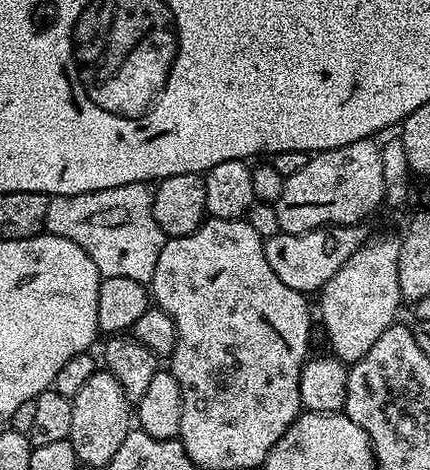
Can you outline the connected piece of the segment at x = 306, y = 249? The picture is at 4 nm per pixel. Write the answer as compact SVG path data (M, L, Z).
M360 225L351 227L315 227L312 231L297 235L279 234L264 240L266 261L270 261L270 269L278 276L278 281L295 291L305 293L319 292L320 288L346 265L346 261L360 247L365 246L365 228Z

